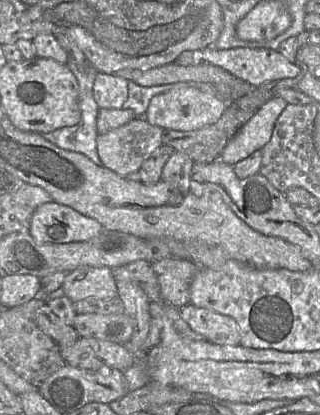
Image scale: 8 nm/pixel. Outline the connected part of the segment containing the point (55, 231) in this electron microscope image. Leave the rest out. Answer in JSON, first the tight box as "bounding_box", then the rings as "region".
{"bounding_box":[29,200,103,244],"region":[[[53,200],[35,209],[29,226],[30,235],[40,244],[83,242],[103,230],[96,219]]]}

